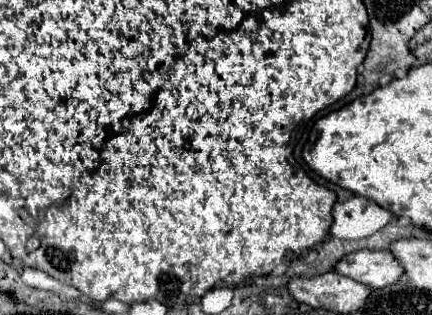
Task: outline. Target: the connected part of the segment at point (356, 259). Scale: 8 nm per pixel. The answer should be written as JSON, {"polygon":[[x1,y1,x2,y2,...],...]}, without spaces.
{"polygon":[[359,250,345,254,335,264,335,272,371,288,383,288,397,282,401,276,399,264,395,264,387,250]]}

